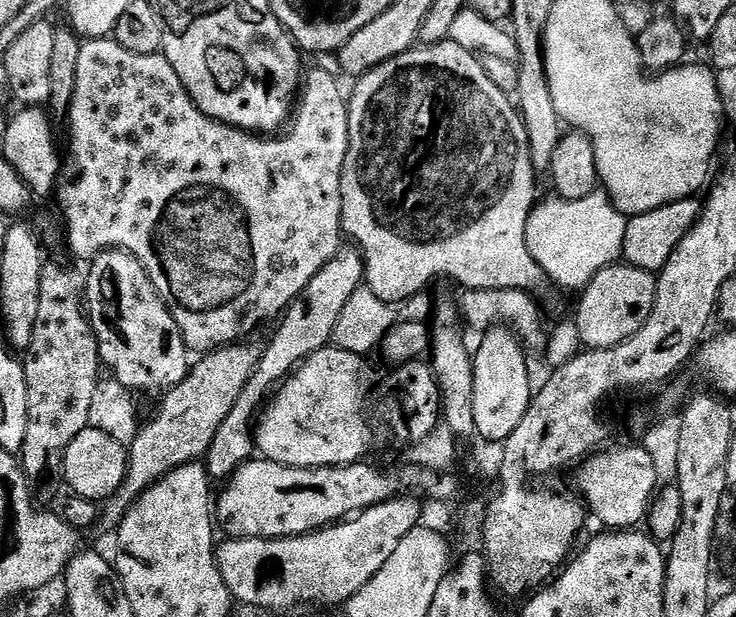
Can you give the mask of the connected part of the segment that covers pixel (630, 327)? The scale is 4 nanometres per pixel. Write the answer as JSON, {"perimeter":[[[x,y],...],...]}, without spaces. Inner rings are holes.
{"perimeter":[[[617,262],[599,269],[596,276],[579,293],[580,305],[574,312],[581,345],[585,349],[613,348],[626,338],[638,334],[654,310],[656,276],[641,268],[633,268],[627,262]]]}

